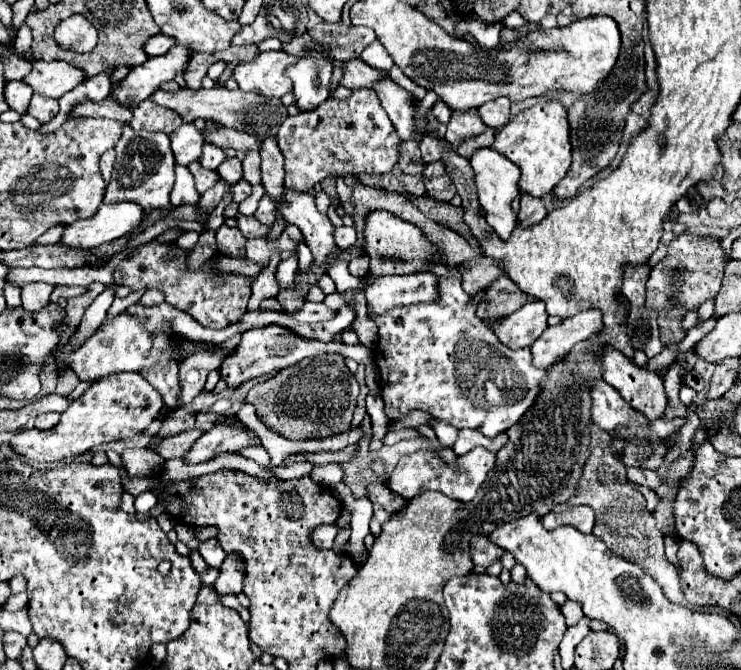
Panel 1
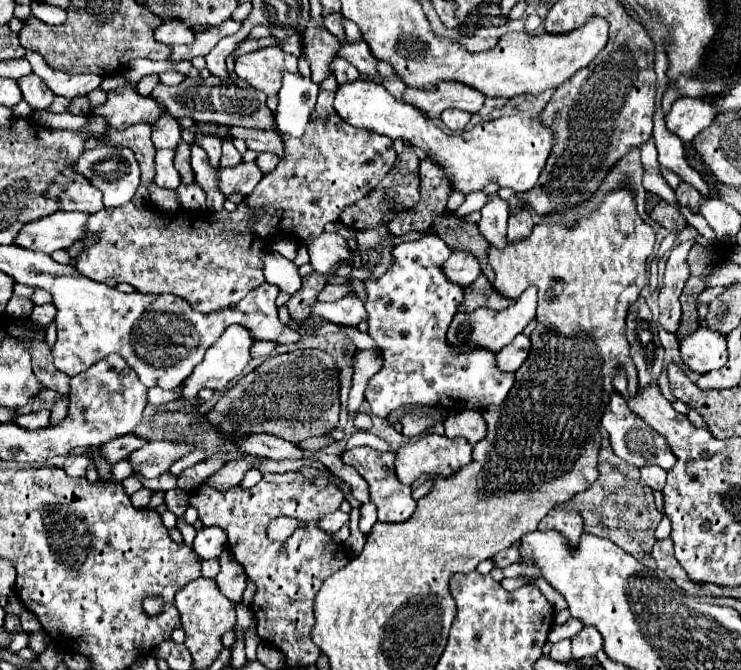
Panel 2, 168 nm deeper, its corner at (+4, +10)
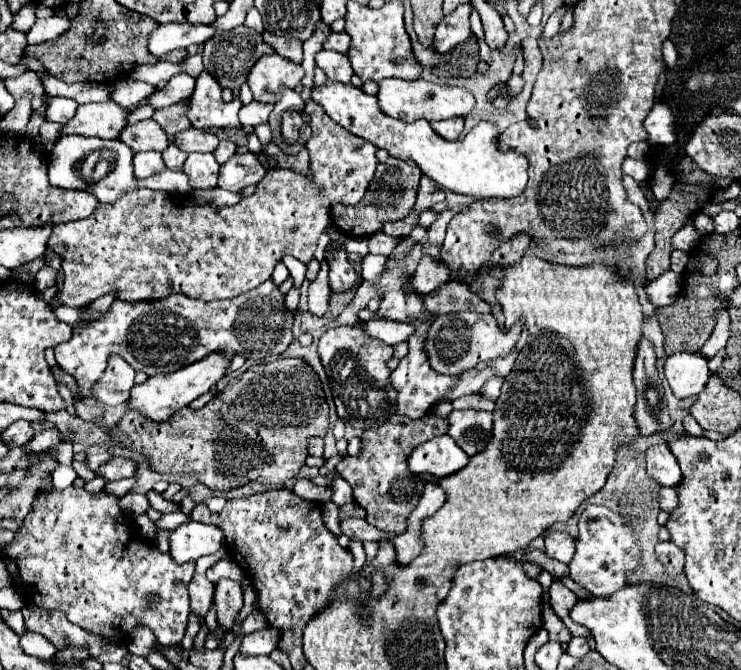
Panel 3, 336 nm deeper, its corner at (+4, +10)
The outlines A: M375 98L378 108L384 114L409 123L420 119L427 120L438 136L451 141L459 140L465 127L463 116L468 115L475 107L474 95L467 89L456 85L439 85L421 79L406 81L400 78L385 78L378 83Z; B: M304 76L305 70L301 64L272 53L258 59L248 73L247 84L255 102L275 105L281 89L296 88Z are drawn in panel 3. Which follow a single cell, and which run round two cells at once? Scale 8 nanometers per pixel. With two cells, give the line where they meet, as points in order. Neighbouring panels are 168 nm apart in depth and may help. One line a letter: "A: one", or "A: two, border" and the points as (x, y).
A: two, border (462, 117), (457, 115), (437, 120), (432, 119), (428, 122)
B: one

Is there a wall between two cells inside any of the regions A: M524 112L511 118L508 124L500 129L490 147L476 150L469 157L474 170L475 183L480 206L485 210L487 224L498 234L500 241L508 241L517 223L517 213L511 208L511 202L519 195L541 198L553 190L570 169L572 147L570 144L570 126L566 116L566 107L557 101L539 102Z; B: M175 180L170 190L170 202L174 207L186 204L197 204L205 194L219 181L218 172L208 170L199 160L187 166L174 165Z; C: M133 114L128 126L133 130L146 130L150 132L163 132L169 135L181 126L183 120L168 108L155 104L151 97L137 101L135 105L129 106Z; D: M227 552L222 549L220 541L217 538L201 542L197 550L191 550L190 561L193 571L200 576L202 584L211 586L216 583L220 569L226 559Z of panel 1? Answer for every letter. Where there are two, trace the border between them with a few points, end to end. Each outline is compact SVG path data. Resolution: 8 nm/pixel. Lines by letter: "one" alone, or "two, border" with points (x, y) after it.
A: two, border (489, 148), (509, 159), (517, 167), (517, 188), (520, 194)
B: two, border (187, 167), (193, 178), (195, 190), (200, 195)
C: one
D: two, border (197, 549), (199, 555), (207, 563), (218, 568)

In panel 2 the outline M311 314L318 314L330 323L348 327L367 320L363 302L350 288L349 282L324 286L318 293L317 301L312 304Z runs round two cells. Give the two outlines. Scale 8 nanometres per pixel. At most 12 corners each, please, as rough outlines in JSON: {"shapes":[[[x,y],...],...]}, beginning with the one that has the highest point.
{"shapes":[[[349,282],[326,285],[318,293],[317,301],[335,302],[355,292]],[[356,292],[335,302],[314,301],[311,314],[348,327],[367,320]]]}

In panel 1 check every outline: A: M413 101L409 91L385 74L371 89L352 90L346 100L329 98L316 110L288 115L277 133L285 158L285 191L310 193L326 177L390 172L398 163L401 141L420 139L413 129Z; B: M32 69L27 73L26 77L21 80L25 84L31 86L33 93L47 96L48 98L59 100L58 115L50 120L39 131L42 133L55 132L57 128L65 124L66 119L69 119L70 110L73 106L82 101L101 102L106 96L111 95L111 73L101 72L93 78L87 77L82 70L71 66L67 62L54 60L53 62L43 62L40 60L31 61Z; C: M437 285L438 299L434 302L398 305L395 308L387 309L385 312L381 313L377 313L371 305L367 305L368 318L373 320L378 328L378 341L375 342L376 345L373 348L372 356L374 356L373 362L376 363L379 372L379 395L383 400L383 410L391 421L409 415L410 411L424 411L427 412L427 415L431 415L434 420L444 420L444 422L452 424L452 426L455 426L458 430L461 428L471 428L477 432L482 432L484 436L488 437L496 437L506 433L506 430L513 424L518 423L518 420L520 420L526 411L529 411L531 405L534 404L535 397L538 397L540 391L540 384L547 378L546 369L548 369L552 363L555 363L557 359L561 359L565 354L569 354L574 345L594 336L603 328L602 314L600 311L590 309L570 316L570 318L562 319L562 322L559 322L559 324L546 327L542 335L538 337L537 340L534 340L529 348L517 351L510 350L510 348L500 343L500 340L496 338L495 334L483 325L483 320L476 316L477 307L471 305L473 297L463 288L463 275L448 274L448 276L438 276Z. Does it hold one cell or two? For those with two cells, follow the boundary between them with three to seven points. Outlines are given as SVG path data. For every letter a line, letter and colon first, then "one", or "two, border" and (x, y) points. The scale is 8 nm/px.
A: two, border (370, 89), (374, 92), (379, 104), (391, 121), (400, 141)
B: two, border (87, 78), (83, 79), (58, 99)
C: two, border (529, 348), (531, 363), (535, 367), (545, 369)

